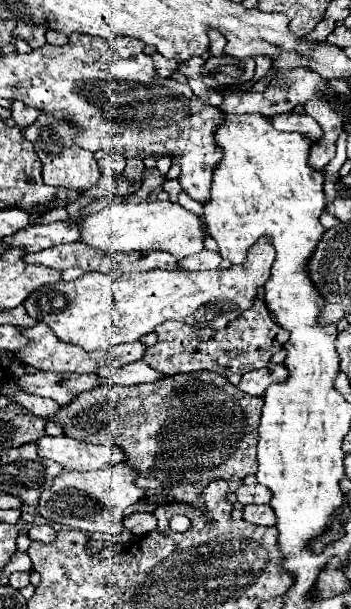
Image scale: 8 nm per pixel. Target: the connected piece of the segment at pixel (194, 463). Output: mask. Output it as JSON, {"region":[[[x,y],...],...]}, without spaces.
{"region":[[[212,371],[180,373],[174,377],[162,377],[154,383],[142,383],[132,387],[122,385],[98,385],[86,393],[80,393],[72,405],[60,407],[54,417],[48,417],[64,429],[64,435],[96,443],[96,445],[120,445],[126,455],[126,463],[138,469],[136,485],[146,489],[144,505],[168,505],[168,503],[188,503],[202,507],[202,491],[210,481],[234,479],[240,481],[258,471],[256,463],[256,441],[258,441],[258,421],[262,415],[262,399],[250,397],[238,391],[236,385],[226,381],[226,377]]]}

